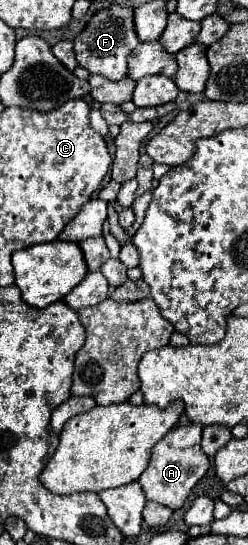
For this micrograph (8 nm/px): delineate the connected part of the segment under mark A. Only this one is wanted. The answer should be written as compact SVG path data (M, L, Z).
M197 423L175 427L171 431L171 435L165 435L163 441L159 441L153 447L153 455L151 455L149 467L139 477L143 493L145 493L145 497L149 501L163 503L165 507L169 507L173 511L179 509L187 501L191 489L203 479L203 475L207 473L207 469L211 465L209 457L199 447L201 431L203 431L203 427L197 425Z

